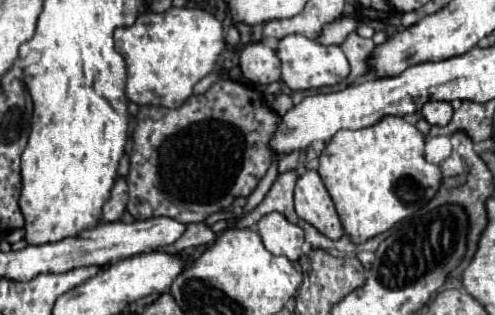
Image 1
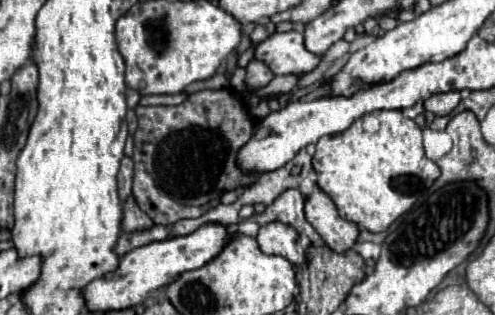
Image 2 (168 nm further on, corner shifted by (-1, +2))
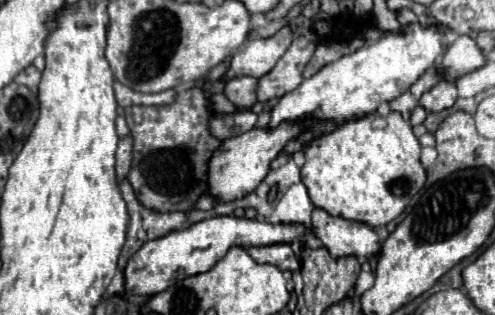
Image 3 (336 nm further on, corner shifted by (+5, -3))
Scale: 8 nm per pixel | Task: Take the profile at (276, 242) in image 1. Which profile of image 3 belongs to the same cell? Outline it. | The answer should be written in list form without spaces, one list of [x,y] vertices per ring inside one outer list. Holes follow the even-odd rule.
[[[272,244],[272,246],[260,246],[260,248],[248,248],[246,250],[258,264],[274,264],[282,272],[294,272],[300,268],[298,258],[294,256],[290,244]]]

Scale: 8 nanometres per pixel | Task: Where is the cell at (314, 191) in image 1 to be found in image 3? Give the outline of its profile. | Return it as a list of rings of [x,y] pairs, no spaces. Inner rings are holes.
[[[316,208],[312,214],[312,230],[328,248],[332,258],[358,256],[372,258],[380,252],[380,236],[364,222],[342,220]]]

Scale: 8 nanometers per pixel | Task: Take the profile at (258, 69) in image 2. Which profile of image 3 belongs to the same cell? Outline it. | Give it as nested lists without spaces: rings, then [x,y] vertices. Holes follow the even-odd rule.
[[[232,78],[224,88],[226,98],[240,110],[250,110],[256,104],[256,78]]]

